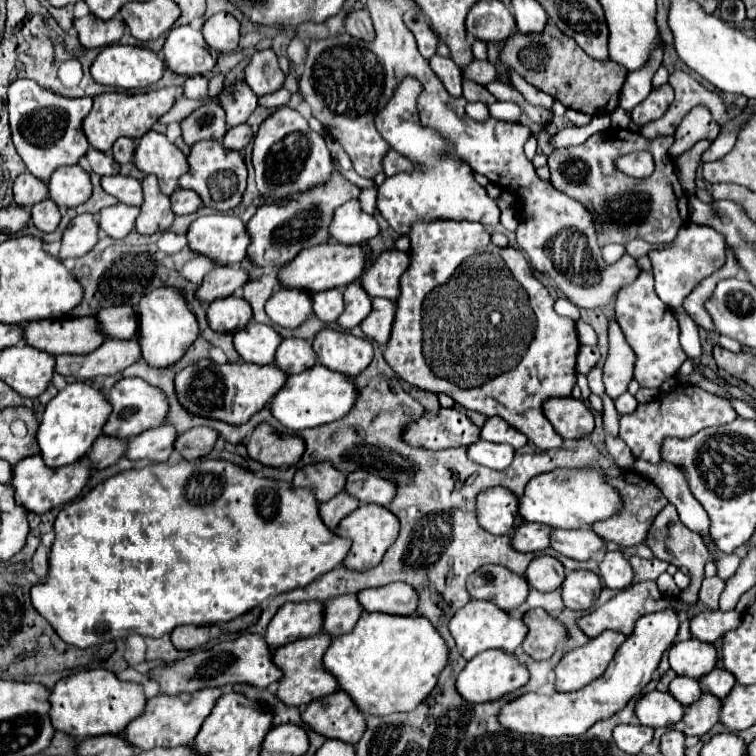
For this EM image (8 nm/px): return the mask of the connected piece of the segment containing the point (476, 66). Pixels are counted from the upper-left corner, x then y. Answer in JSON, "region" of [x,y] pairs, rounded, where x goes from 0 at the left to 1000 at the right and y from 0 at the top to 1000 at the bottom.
{"region":[[[627,79],[614,93],[616,103],[623,104],[636,112],[643,112],[659,104],[659,97],[653,86],[647,81]]]}

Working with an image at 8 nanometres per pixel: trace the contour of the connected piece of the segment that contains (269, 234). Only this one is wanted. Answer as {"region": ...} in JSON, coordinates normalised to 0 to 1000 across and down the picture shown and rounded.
{"region":[[[442,226],[439,234],[434,234],[429,245],[418,245],[418,250],[405,250],[405,255],[386,255],[386,261],[381,263],[349,269],[347,274],[341,274],[339,284],[325,295],[325,303],[333,316],[328,327],[328,340],[341,353],[376,351],[386,345],[386,340],[392,340],[399,329],[431,321],[439,282],[458,266],[471,263],[476,253],[479,250],[460,239],[450,226]]]}

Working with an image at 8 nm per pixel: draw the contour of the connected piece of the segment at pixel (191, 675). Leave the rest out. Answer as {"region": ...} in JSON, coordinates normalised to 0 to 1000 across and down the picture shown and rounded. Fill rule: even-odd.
{"region":[[[325,837],[310,848],[286,851],[278,858],[267,858],[257,866],[249,866],[246,872],[235,874],[230,882],[204,885],[198,896],[212,903],[212,917],[220,919],[257,917],[270,909],[296,909],[302,903],[320,903],[320,901],[341,909],[354,909],[370,901],[370,885],[360,880],[360,864],[365,864],[365,858],[354,858],[354,851],[349,848],[347,840]]]}

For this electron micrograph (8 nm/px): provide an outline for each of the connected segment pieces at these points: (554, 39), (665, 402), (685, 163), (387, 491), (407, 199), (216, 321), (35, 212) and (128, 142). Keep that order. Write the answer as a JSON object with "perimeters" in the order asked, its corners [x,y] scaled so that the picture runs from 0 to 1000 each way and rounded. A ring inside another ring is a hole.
{"perimeters":[[[[725,33],[720,44],[709,46],[680,44],[669,52],[661,81],[688,97],[709,118],[738,128],[749,142],[770,147],[780,155],[807,152],[817,142],[817,123],[831,99],[831,94],[812,81],[788,81],[778,75],[762,54],[746,46],[735,33]]],[[[897,507],[892,517],[873,520],[865,530],[847,536],[839,546],[820,552],[820,578],[833,591],[836,602],[849,604],[860,612],[873,612],[873,594],[881,578],[899,578],[910,581],[921,575],[921,570],[942,562],[960,562],[974,554],[974,544],[966,530],[942,522],[923,509],[915,507]]],[[[938,185],[923,187],[914,197],[893,210],[898,239],[910,259],[921,258],[921,225],[931,202],[940,192]]],[[[481,623],[463,626],[455,647],[463,655],[471,655],[476,665],[500,665],[508,671],[519,665],[519,657],[524,657],[524,644],[519,642],[519,636]]],[[[537,102],[521,120],[513,139],[497,152],[497,171],[516,189],[516,194],[556,218],[548,229],[526,229],[513,234],[500,247],[500,279],[526,311],[540,311],[542,298],[556,290],[619,290],[632,292],[640,300],[661,298],[661,276],[656,266],[646,261],[643,250],[624,237],[624,224],[611,213],[590,208],[585,202],[587,187],[571,171],[553,163],[550,128],[556,120],[556,110]]],[[[307,390],[275,403],[275,427],[288,440],[315,440],[333,422],[333,406],[323,393]]],[[[58,263],[53,269],[48,269],[42,276],[40,276],[40,284],[42,284],[42,295],[45,300],[50,300],[53,306],[58,308],[66,308],[77,300],[79,295],[79,276],[77,271],[69,266],[69,263]]],[[[159,181],[151,194],[148,194],[148,205],[151,210],[164,218],[164,216],[172,216],[175,208],[177,208],[177,197],[180,197],[180,187],[175,187],[175,181]]]]}

